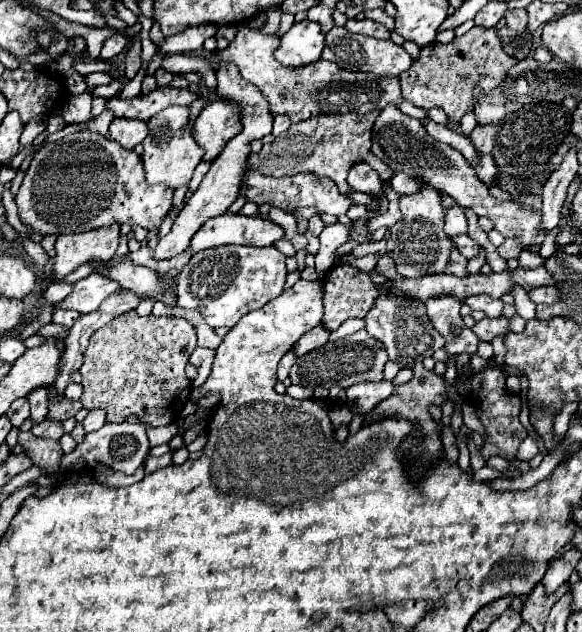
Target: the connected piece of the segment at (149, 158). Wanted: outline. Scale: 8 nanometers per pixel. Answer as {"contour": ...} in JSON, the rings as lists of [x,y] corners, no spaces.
{"contour":[[[170,106],[148,120],[150,130],[148,130],[146,140],[142,142],[142,146],[144,146],[142,162],[144,162],[144,172],[146,172],[148,184],[164,184],[164,186],[176,190],[190,182],[194,168],[198,166],[198,162],[204,156],[204,150],[196,144],[192,134],[182,132],[182,128],[186,124],[188,124],[188,106]]]}

